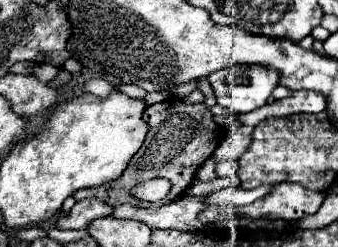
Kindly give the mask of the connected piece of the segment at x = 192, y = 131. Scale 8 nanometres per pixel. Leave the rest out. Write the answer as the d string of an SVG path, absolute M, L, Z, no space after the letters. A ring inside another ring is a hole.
M168 97L164 103L158 105L150 105L146 107L142 119L150 125L148 135L140 147L140 151L132 157L132 163L128 163L128 167L124 169L124 175L120 175L120 179L100 185L100 187L92 187L92 189L80 189L74 193L76 201L82 199L90 199L96 197L106 205L120 205L120 203L130 203L134 207L141 208L157 208L166 203L172 203L174 199L178 199L194 181L198 167L204 163L206 157L210 157L214 153L216 147L216 135L214 135L214 119L210 115L210 111L206 109L204 103L198 105L188 105L184 101L180 101L178 97ZM156 177L164 177L172 183L170 195L162 201L148 203L148 201L140 201L136 199L130 191L132 187L136 187L142 181L150 181Z

